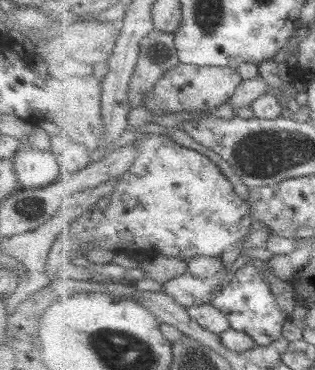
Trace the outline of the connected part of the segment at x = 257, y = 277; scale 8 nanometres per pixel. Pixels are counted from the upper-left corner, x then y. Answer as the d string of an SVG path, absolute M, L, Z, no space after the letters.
M251 262L237 271L232 282L223 287L213 304L229 316L233 328L248 333L253 339L256 339L259 346L268 346L283 338L285 321L293 319L293 317L287 317L287 313L281 311L277 306L275 293L271 291L264 272Z

